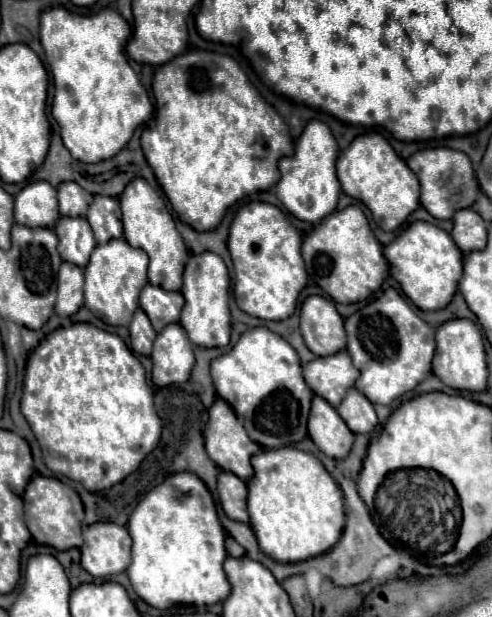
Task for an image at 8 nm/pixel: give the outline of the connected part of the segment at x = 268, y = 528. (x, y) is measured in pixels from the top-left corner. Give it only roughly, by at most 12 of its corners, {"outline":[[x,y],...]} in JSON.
{"outline":[[312,453],[252,457],[248,513],[280,563],[326,553],[342,491]]}

